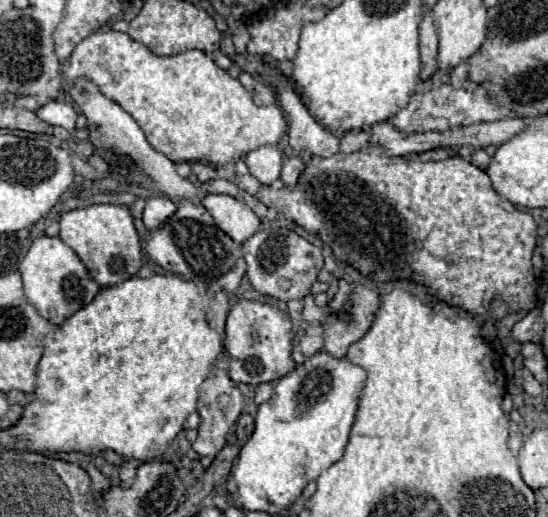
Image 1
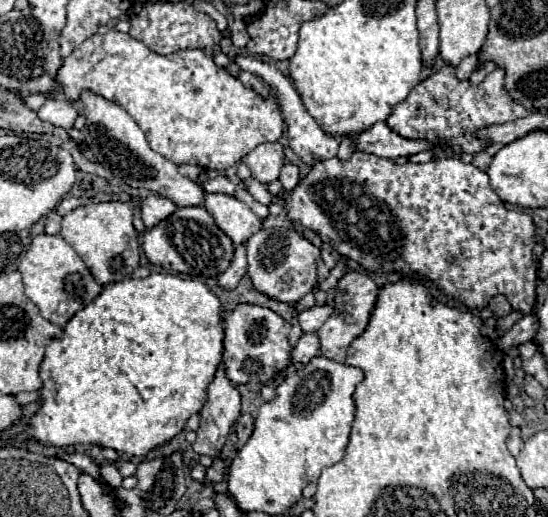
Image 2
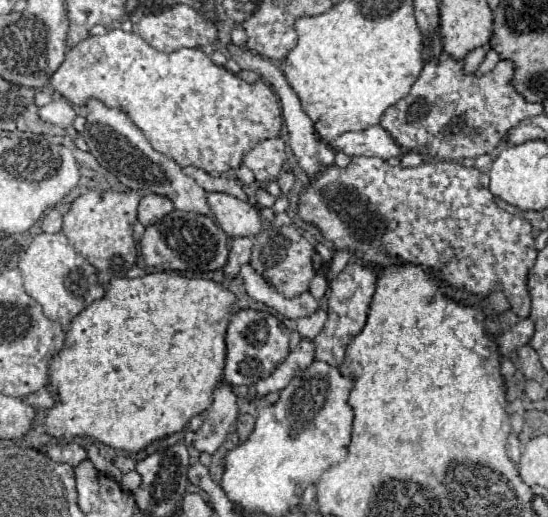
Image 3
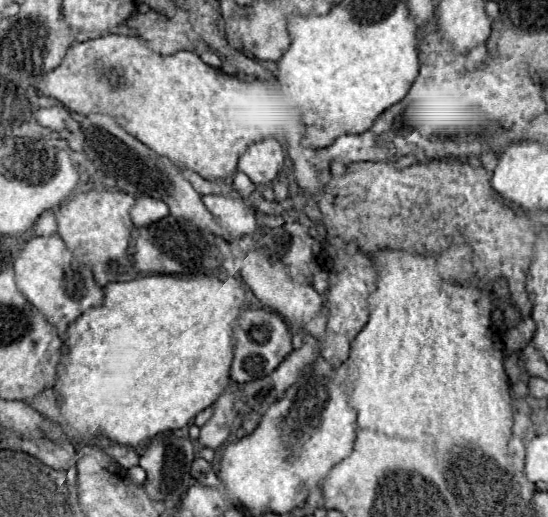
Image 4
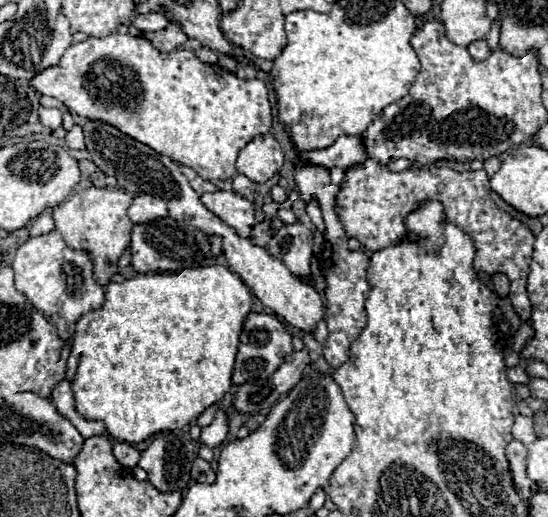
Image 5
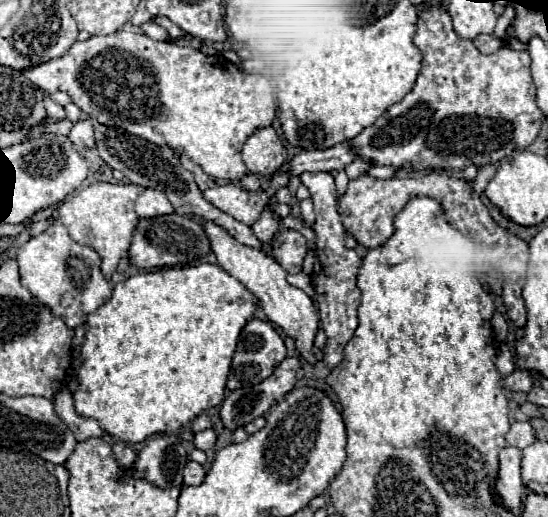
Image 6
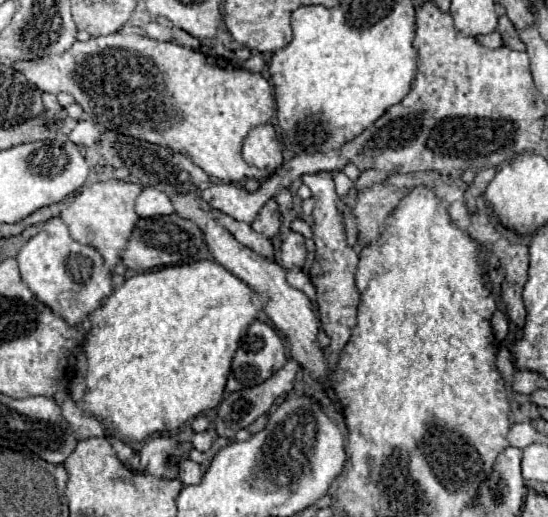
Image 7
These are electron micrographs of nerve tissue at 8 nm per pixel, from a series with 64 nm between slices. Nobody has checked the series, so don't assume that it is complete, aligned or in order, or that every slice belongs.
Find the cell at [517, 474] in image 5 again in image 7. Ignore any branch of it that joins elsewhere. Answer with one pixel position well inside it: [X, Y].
[501, 498]

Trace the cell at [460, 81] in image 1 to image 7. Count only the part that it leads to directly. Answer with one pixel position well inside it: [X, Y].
[493, 40]

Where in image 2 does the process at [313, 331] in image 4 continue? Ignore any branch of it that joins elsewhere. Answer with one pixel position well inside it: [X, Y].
[311, 320]

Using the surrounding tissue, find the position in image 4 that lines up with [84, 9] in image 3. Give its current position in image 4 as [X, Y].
[80, 13]

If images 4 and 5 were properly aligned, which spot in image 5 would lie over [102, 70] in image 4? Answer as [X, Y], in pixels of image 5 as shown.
[101, 70]

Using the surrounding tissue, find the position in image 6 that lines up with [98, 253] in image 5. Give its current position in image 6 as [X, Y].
[103, 249]

